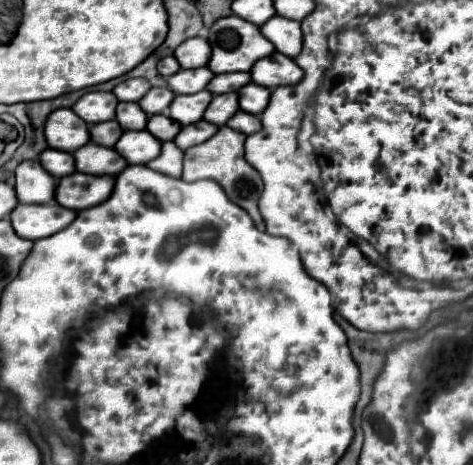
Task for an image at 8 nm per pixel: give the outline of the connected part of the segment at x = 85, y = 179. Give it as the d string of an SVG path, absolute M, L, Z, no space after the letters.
M72 173L64 179L60 179L56 187L56 201L62 207L82 211L86 207L96 207L112 195L116 177L108 175L84 175L84 173Z

